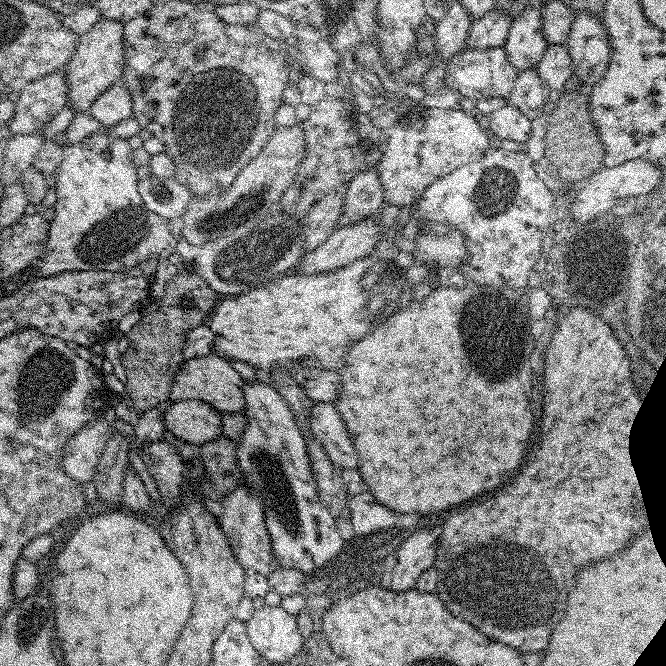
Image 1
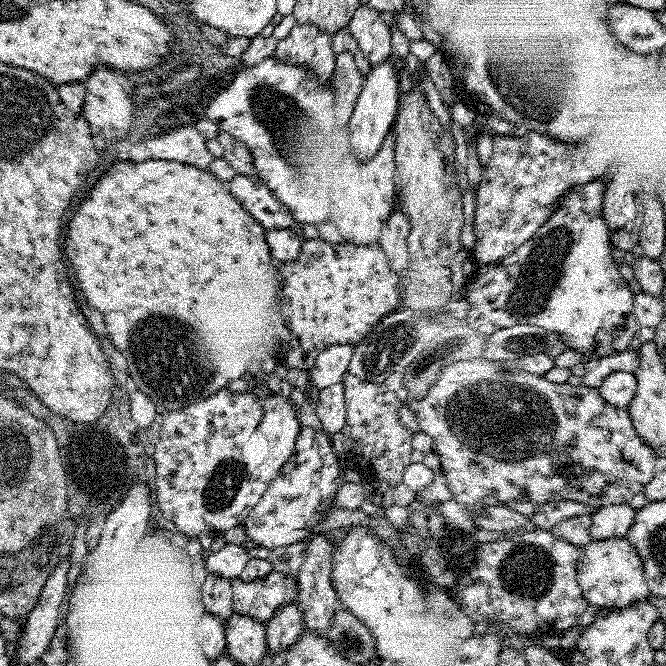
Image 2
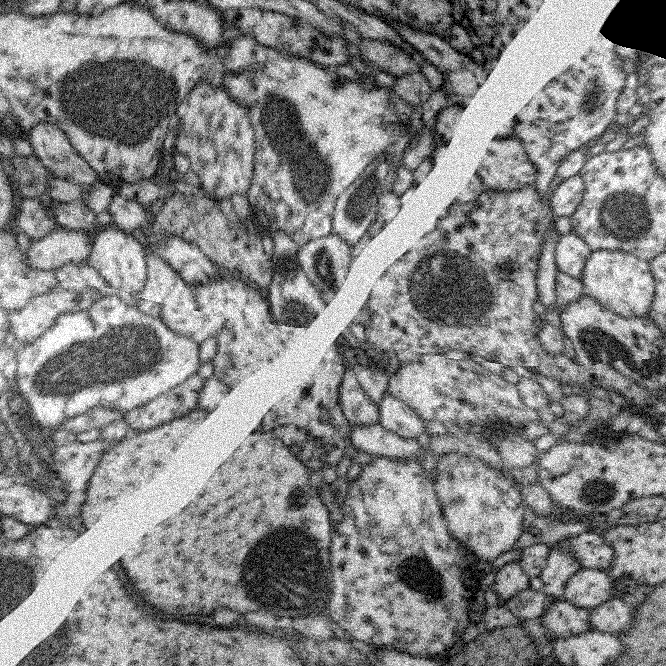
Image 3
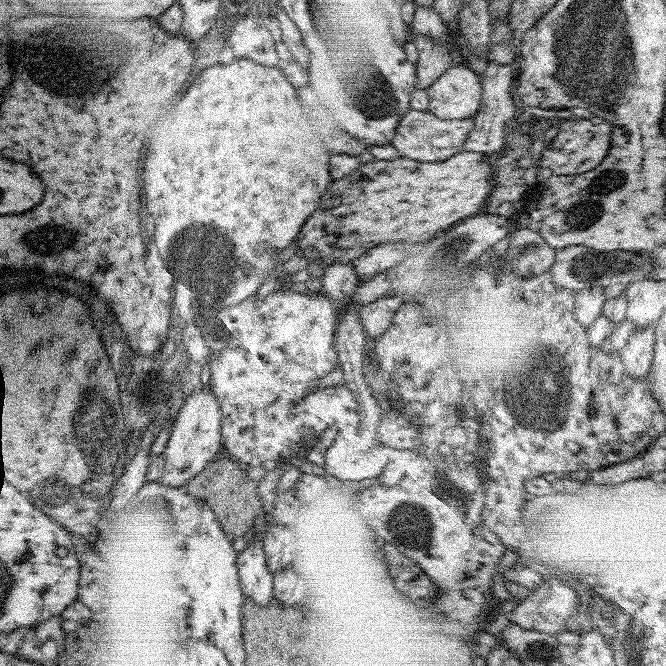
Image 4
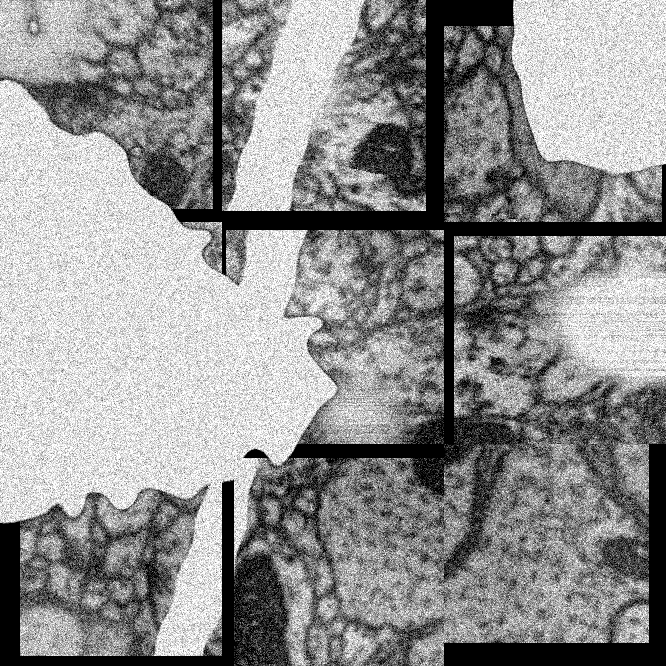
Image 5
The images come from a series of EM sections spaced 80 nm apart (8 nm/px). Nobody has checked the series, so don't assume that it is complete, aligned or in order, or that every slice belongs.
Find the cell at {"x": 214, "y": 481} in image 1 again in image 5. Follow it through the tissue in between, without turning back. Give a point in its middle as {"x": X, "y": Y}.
{"x": 122, "y": 558}

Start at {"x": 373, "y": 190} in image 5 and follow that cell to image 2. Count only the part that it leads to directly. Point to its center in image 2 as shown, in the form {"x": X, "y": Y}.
{"x": 372, "y": 586}

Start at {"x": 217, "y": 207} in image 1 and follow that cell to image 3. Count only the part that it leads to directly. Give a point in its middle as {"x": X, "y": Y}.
{"x": 327, "y": 263}

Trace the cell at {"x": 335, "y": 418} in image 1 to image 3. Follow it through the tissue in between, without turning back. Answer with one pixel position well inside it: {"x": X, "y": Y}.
{"x": 167, "y": 407}

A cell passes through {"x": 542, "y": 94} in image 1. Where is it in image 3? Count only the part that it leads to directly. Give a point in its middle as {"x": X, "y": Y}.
{"x": 529, "y": 604}

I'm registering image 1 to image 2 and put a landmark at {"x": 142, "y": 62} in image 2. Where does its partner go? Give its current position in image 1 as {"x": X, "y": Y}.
{"x": 363, "y": 605}

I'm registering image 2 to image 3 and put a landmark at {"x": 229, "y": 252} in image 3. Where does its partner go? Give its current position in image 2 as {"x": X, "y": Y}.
{"x": 429, "y": 265}

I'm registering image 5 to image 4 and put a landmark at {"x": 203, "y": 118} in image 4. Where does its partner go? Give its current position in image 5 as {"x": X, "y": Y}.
{"x": 429, "y": 586}

